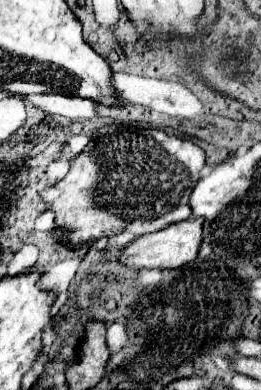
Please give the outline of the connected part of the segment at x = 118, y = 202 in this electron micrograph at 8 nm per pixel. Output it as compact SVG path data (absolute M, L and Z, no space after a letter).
M109 124L99 128L93 134L89 146L77 158L71 160L67 176L55 184L55 190L59 194L53 202L47 204L47 210L55 216L55 230L65 232L65 236L61 236L59 240L69 246L91 244L103 236L119 232L131 232L135 236L151 234L191 216L189 196L199 180L199 172L203 166L205 152L191 140L169 136L163 130Z

